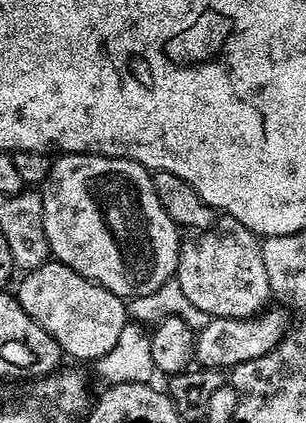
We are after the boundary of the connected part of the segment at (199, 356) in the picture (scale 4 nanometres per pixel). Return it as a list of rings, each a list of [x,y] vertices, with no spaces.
[[[265,307],[264,311],[246,320],[213,316],[206,327],[196,332],[195,363],[202,368],[231,370],[242,362],[262,358],[284,339],[289,331],[288,316],[280,308]]]

